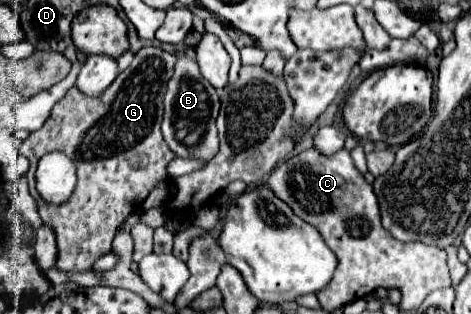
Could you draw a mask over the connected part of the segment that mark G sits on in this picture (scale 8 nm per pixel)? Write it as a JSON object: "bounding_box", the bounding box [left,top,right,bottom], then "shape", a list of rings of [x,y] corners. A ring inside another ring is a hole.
{"bounding_box":[19,46,175,272],"shape":[[[155,46],[141,48],[135,54],[129,68],[125,68],[101,96],[97,96],[97,98],[83,96],[83,92],[79,92],[79,88],[73,86],[67,92],[67,96],[63,96],[63,100],[59,100],[53,106],[47,122],[39,130],[29,134],[29,138],[19,148],[21,154],[31,162],[27,180],[29,180],[29,192],[39,206],[39,216],[41,216],[43,224],[53,228],[53,232],[57,236],[57,264],[55,264],[57,270],[61,270],[61,272],[91,270],[95,260],[99,260],[99,256],[105,256],[107,252],[111,252],[111,242],[115,238],[115,232],[123,224],[123,220],[131,212],[141,208],[147,194],[159,182],[167,180],[167,166],[175,158],[175,154],[167,148],[159,126],[161,126],[161,116],[163,116],[163,106],[161,106],[163,94],[165,94],[167,82],[173,74],[173,64],[175,64],[173,54],[169,54],[161,48],[155,48]],[[53,150],[63,152],[77,166],[77,188],[75,188],[75,194],[73,194],[71,202],[67,204],[67,208],[45,208],[45,204],[39,204],[39,194],[35,190],[33,174],[35,174],[37,162],[43,154],[53,152]]]}

